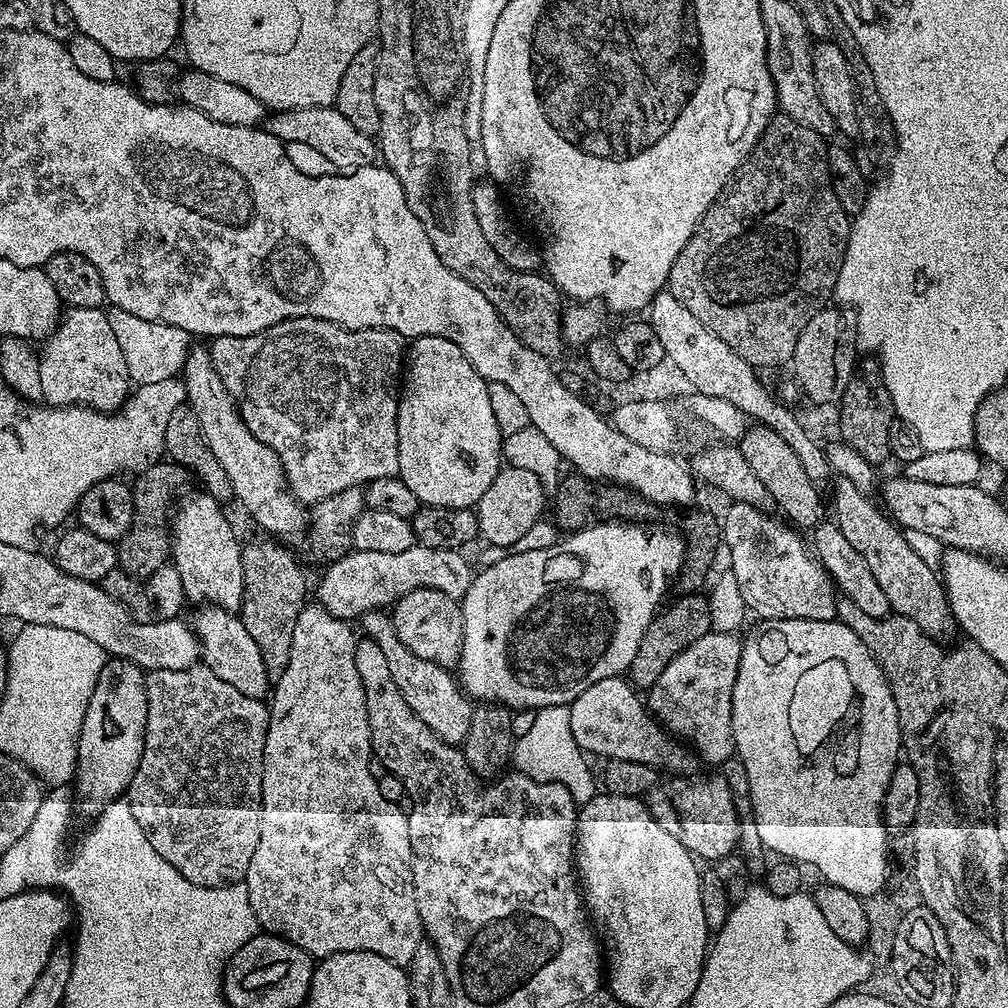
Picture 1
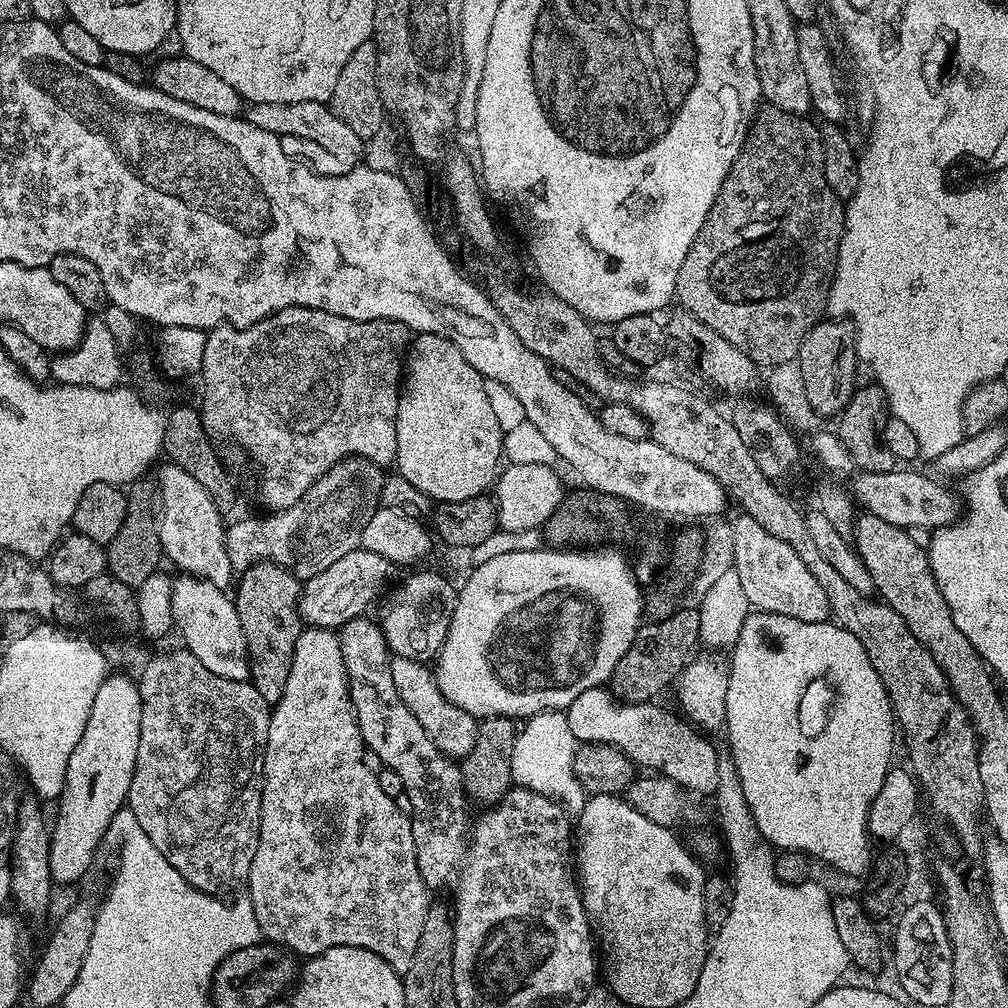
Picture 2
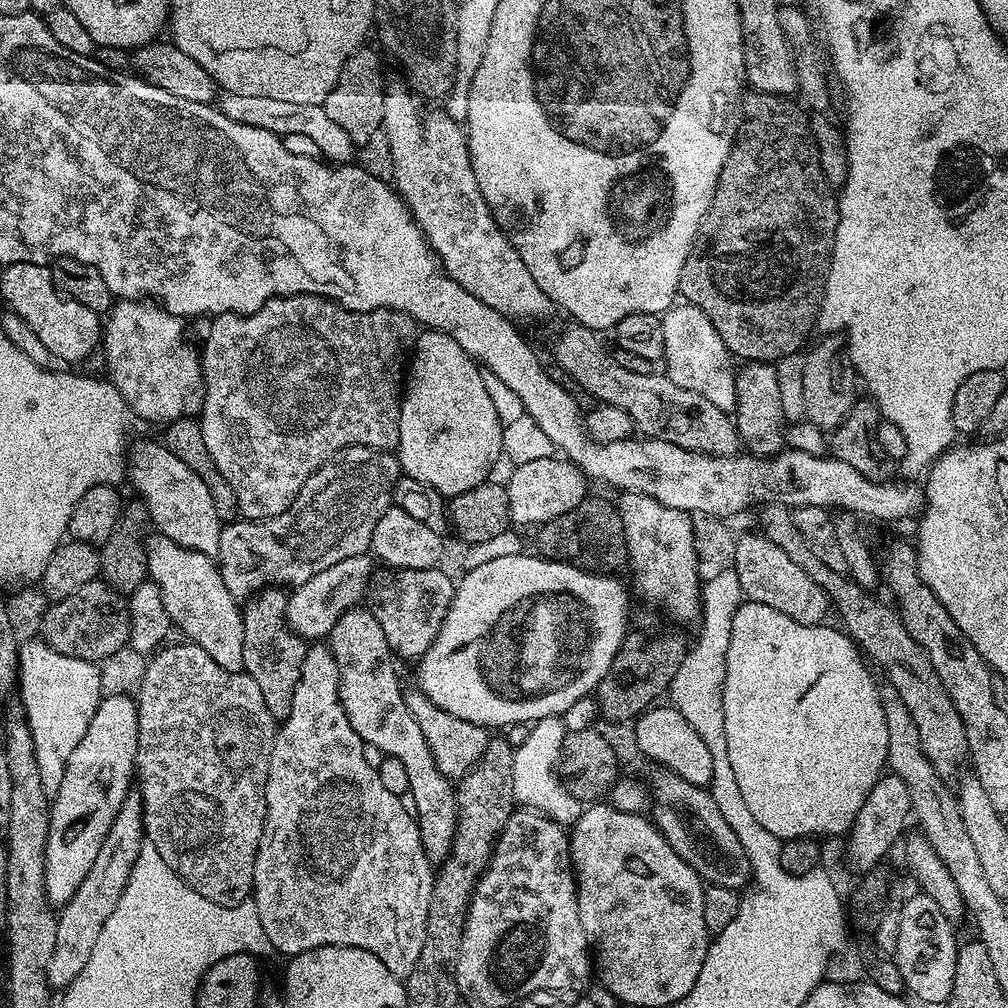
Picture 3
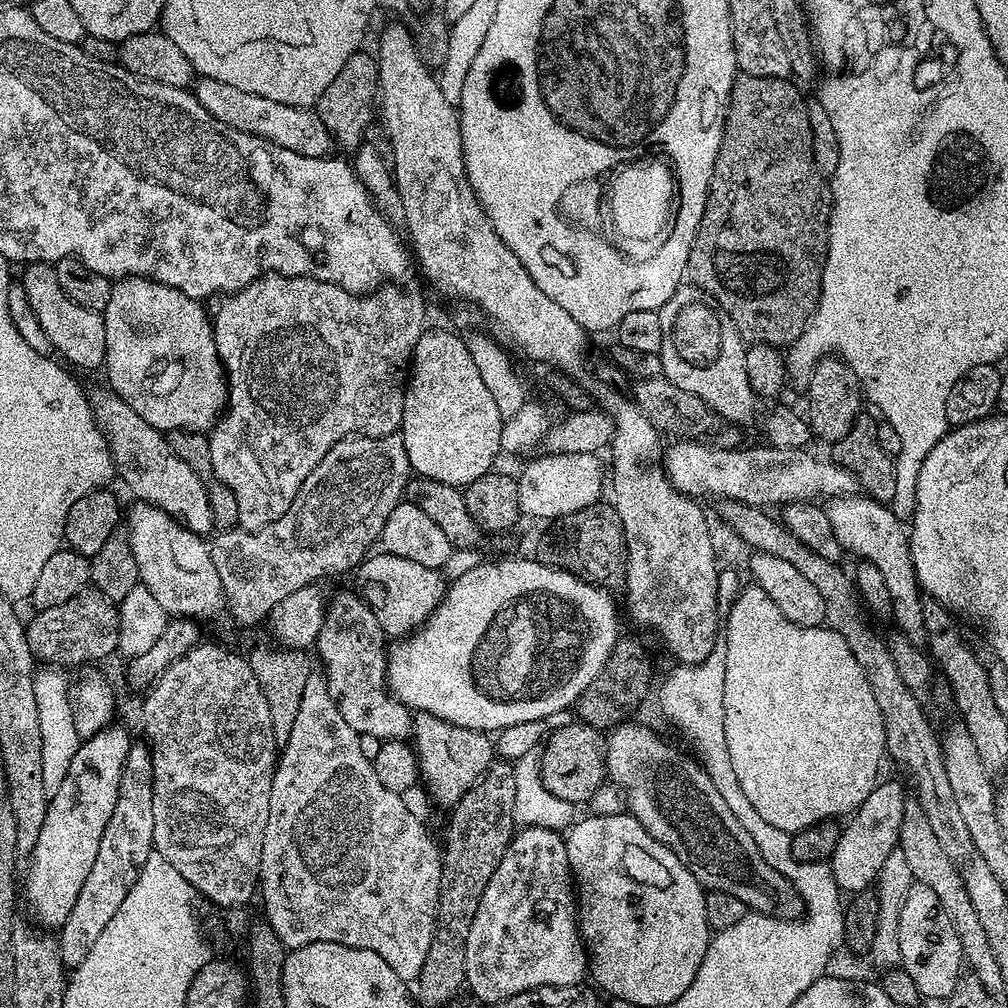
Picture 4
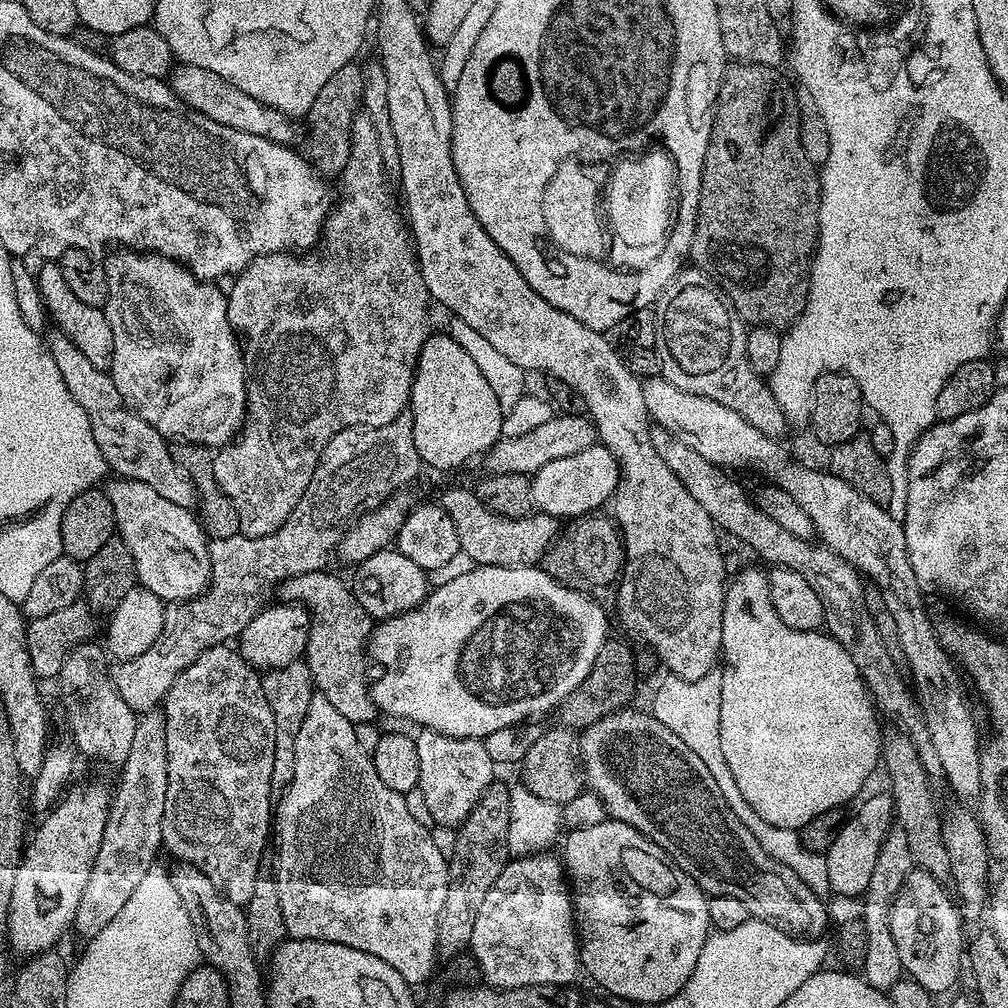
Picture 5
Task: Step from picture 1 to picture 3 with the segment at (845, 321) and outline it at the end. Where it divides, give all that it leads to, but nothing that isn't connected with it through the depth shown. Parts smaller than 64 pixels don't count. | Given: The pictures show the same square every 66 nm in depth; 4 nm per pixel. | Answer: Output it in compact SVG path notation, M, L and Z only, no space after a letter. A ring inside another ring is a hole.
M828 334L807 349L802 370L803 397L806 400L806 419L825 430L835 430L850 414L858 399L858 377L846 351L846 340L840 334ZM813 347L813 348L812 348ZM812 348L812 349L811 349Z

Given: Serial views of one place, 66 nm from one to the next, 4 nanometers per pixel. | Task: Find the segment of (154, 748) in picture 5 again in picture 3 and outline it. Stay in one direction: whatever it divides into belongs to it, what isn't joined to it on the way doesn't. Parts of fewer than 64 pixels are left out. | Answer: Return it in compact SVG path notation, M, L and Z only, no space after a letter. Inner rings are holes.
M130 794L122 802L122 810L118 810L114 826L110 826L110 834L106 834L106 842L102 842L102 850L98 850L98 858L94 858L90 874L86 874L82 886L78 886L74 898L70 898L70 902L59 909L56 917L58 935L54 938L50 962L46 962L49 989L68 989L74 978L82 974L82 966L90 962L90 954L94 954L94 942L98 942L98 934L102 934L106 918L114 914L114 906L118 906L118 898L122 898L122 890L126 890L130 870L134 868L145 842L144 807L139 795Z

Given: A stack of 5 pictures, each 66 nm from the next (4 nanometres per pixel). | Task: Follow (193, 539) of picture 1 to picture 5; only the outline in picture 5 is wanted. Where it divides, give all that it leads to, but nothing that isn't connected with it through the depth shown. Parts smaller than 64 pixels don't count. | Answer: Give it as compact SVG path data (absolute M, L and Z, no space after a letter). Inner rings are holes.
M56 330L53 333L52 337L47 337L47 350L54 358L58 374L62 374L62 382L66 382L66 390L70 390L70 394L74 394L74 402L86 410L94 442L98 444L105 465L111 471L113 468L117 477L144 482L155 493L162 494L166 502L191 509L196 503L196 491L180 465L174 462L168 449L169 441L124 403L122 394L118 394L118 386L114 386L111 375L105 369L90 366L90 362L63 332Z

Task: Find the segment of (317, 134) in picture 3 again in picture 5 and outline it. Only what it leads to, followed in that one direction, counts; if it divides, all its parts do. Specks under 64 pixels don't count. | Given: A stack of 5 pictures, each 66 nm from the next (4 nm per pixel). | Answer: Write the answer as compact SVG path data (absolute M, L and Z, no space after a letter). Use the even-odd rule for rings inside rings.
M177 63L170 73L170 87L183 104L190 106L198 114L206 114L206 118L214 118L214 122L222 122L234 130L242 130L242 134L261 136L275 144L292 146L297 143L297 121L293 117L258 102L258 98L250 98L250 94L238 90L238 86L230 86L226 78L218 78L218 74L202 66Z

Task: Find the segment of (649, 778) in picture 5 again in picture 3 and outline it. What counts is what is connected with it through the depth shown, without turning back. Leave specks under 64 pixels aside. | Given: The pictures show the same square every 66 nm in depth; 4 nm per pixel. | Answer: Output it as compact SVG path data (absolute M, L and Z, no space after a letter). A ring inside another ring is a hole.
M656 771L650 779L650 816L666 842L670 842L674 854L686 861L708 884L747 889L752 880L748 855L742 842L738 842L738 834L734 834L726 818L722 818L722 810L718 810L711 791L691 785L674 772Z

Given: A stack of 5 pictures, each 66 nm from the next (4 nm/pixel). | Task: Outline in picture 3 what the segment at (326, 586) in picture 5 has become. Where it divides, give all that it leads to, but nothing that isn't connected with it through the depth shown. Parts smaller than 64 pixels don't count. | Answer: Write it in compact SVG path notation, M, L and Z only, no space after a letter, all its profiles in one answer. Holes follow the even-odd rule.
M364 606L346 610L346 614L342 614L338 622L334 622L330 647L340 675L342 710L346 710L346 718L350 718L350 726L354 734L358 734L358 738L363 740L369 749L377 748L380 754L393 756L398 758L398 762L402 762L402 767L406 769L408 792L410 797L412 796L410 804L414 809L424 852L429 860L442 862L452 849L452 839L456 829L456 789L453 781L444 776L442 770L438 770L430 754L430 746L426 746L426 738L422 738L422 730L418 730L418 722L414 722L414 714L406 710L404 692L402 688L399 688L400 676L396 673L398 660L392 651L390 642L386 642L386 634L382 634L382 626L378 626L378 618L374 618L372 611Z

